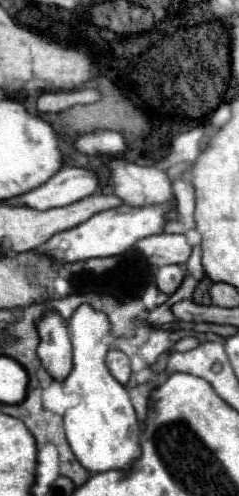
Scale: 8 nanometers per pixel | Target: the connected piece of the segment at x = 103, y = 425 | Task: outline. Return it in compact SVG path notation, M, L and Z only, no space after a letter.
M80 305L70 319L68 329L74 347L74 369L62 383L62 387L64 393L74 393L80 397L78 405L70 407L64 413L68 445L76 455L78 463L90 473L104 473L110 469L130 471L134 461L142 453L138 419L128 391L110 375L104 363L108 351L104 337L110 333L108 317L100 311L94 311L90 305Z

